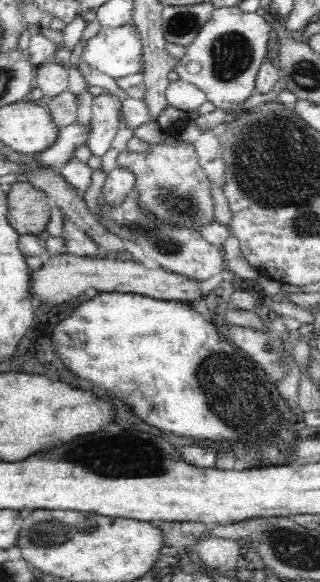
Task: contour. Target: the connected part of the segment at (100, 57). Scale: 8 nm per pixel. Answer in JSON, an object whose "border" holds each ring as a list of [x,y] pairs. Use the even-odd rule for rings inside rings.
{"border":[[[134,24],[102,28],[82,50],[82,59],[93,69],[114,79],[141,72],[144,57],[139,31]]]}

